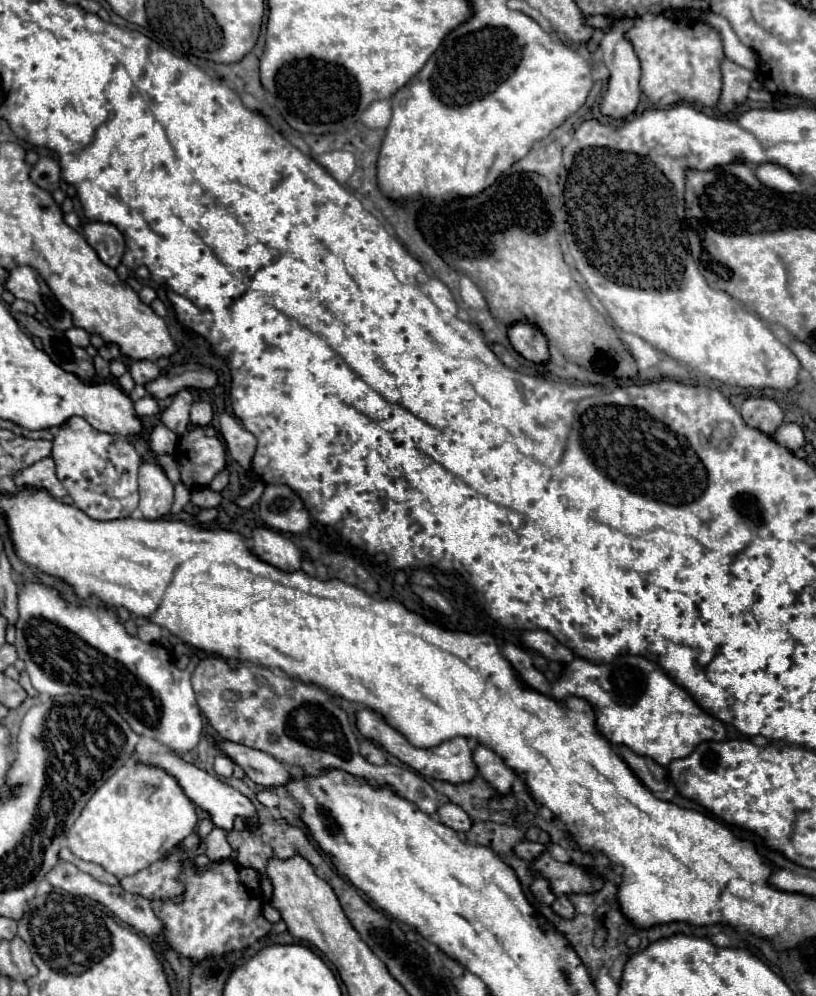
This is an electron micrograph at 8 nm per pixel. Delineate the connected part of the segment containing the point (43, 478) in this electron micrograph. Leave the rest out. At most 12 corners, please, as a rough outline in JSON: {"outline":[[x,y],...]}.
{"outline":[[42,458],[16,472],[18,490],[46,490],[66,496],[52,458]]}

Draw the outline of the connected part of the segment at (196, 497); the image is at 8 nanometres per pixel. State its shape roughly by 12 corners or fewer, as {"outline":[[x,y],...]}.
{"outline":[[208,488],[192,492],[198,508],[216,508],[222,496]]}

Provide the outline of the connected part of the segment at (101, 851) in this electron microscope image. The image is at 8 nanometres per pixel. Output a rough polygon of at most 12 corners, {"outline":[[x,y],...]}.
{"outline":[[128,762],[68,832],[74,856],[136,874],[196,830],[178,782]]}

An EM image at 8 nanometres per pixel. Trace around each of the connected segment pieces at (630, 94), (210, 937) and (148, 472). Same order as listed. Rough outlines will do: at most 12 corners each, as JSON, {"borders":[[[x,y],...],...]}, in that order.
{"borders":[[[616,20],[600,42],[610,70],[602,114],[626,118],[640,102],[640,60]],[[188,868],[180,904],[152,902],[176,954],[202,960],[270,930],[260,876]],[[140,464],[144,518],[170,514],[174,486],[158,464]]]}

